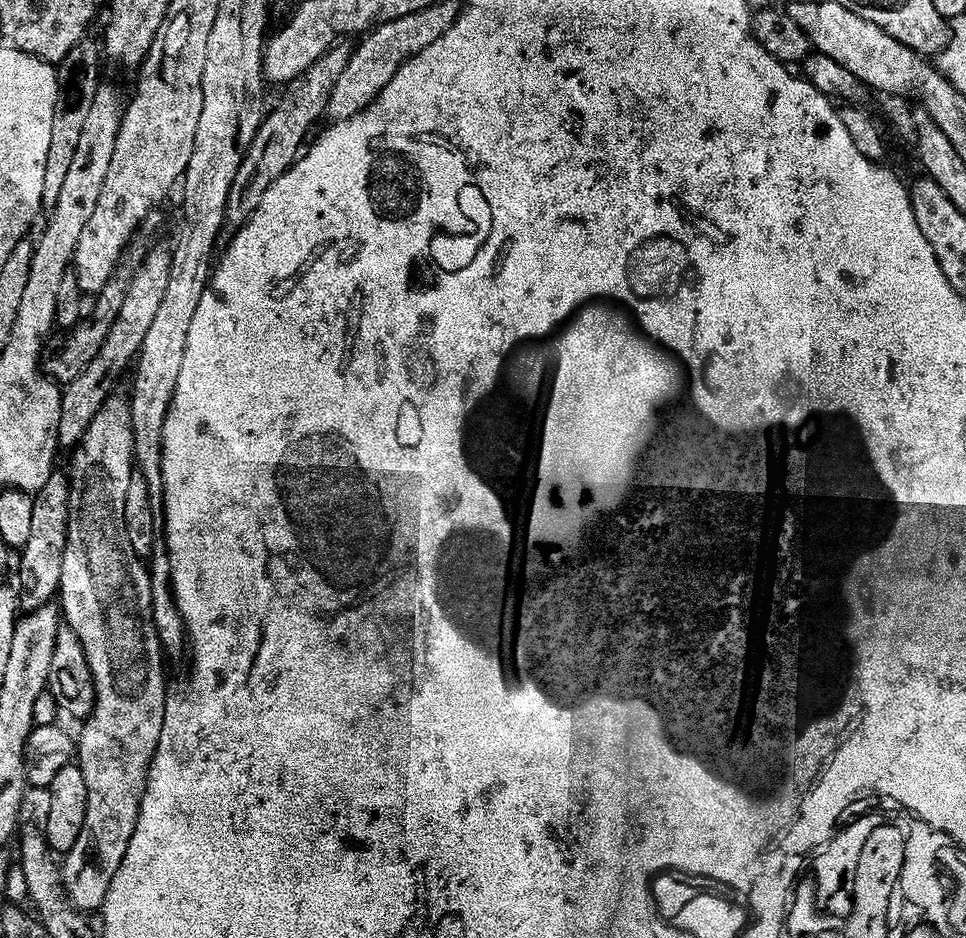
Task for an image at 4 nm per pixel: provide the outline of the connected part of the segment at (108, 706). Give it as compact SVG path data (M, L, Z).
M118 394L109 398L100 408L100 412L90 422L88 429L76 445L72 456L72 472L70 479L72 482L72 493L70 494L70 526L68 527L68 541L66 542L66 558L62 562L62 582L58 593L58 604L62 609L63 619L67 627L72 628L82 638L82 646L86 650L86 658L90 662L90 670L94 674L94 686L96 687L96 705L92 715L83 721L84 728L78 732L78 765L89 791L89 810L86 814L85 828L74 846L70 849L62 860L64 870L64 887L68 889L68 898L78 911L85 914L99 913L103 909L110 886L126 858L126 850L130 846L130 838L134 838L134 830L138 826L140 817L140 807L144 801L144 791L148 789L148 771L152 768L152 758L158 748L158 742L162 736L162 726L166 718L166 706L170 689L164 685L164 660L165 653L160 646L160 639L156 633L156 623L152 620L152 573L149 565L135 552L126 534L126 494L130 489L130 478L134 471L134 457L136 447L134 446L134 434L132 433L132 405L127 399L124 400Z

